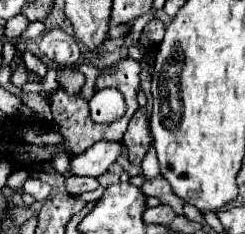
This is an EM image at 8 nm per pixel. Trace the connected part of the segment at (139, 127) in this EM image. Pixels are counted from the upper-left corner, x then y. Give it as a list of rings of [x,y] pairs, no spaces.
[[[139,107],[135,111],[135,115],[131,117],[129,127],[123,135],[123,143],[127,147],[129,161],[133,165],[139,165],[141,159],[145,157],[147,149],[149,149],[149,143],[151,143],[149,129],[147,129],[147,111],[145,111],[145,107]]]

